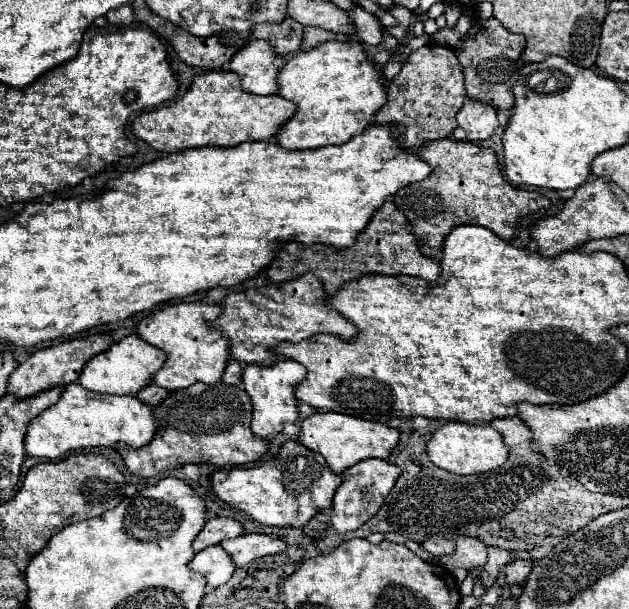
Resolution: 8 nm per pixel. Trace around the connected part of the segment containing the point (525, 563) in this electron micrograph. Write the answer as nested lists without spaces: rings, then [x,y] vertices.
[[[516,560],[504,568],[504,578],[508,584],[522,584],[532,570],[532,560]]]

